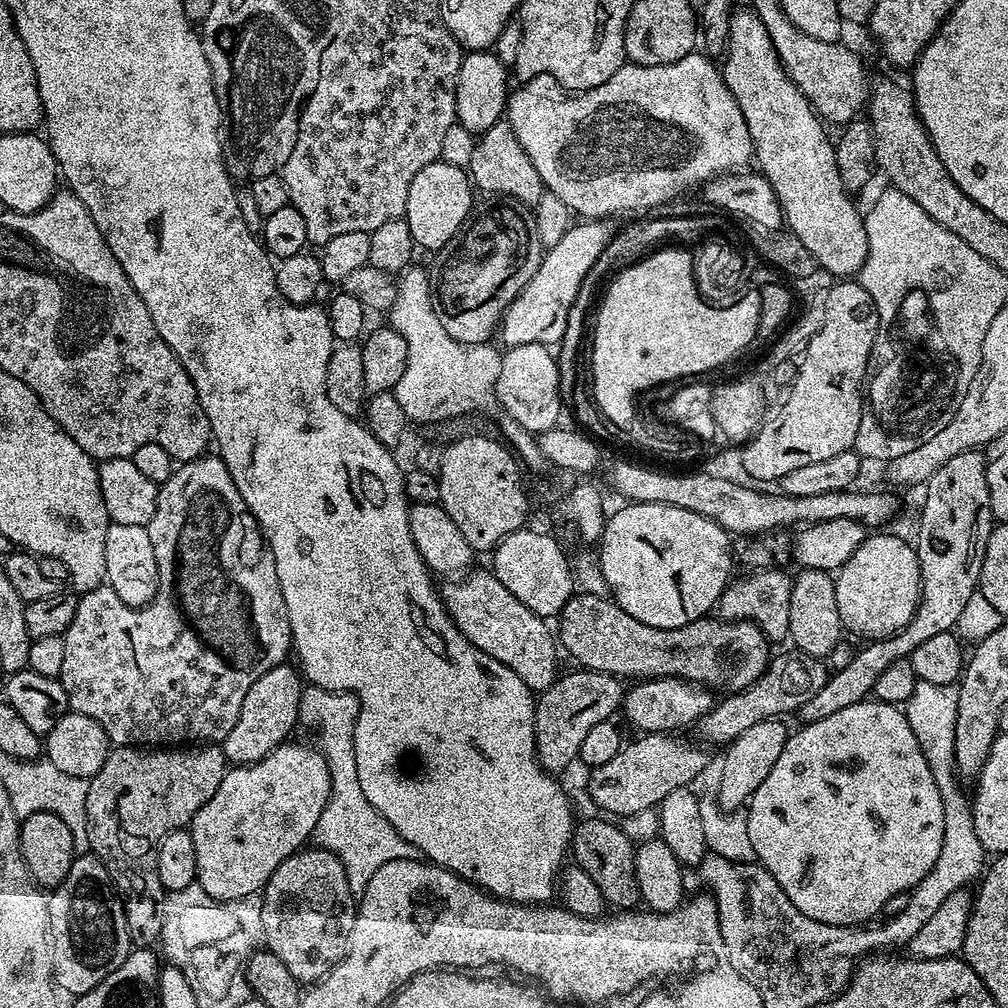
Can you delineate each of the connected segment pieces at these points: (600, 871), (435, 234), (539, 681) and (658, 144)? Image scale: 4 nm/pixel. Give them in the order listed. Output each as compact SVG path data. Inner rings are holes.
M608 818L581 819L573 831L570 852L573 857L576 855L575 867L582 869L590 878L594 878L598 890L602 890L605 901L611 907L613 904L613 909L632 910L641 903L638 878L634 870L634 840L633 837L626 835L619 823Z
M441 159L418 170L418 174L414 174L414 182L410 182L410 194L406 198L403 215L410 226L413 245L417 249L432 248L431 250L446 246L446 242L454 238L474 207L472 192L474 193L474 188L467 171L458 166L450 166Z
M476 571L445 583L448 585L442 588L444 609L473 646L510 666L510 670L514 670L514 674L518 674L533 693L545 692L558 679L556 667L560 664L556 657L558 640L553 629L552 632L548 629L549 621L522 606L522 602L518 602L518 598L514 598L514 594L510 594L510 590L506 590L491 571Z
M693 51L688 56L670 65L644 66L629 62L623 64L609 80L602 82L602 86L591 88L585 92L568 94L565 100L559 100L556 96L547 96L544 92L535 92L532 86L520 86L520 89L513 91L508 98L506 109L506 123L512 127L518 142L522 142L522 150L534 162L534 170L538 170L538 178L542 178L547 191L558 194L562 202L571 208L573 213L580 218L612 218L615 212L632 212L635 208L649 210L655 204L683 197L692 187L703 186L709 180L715 180L733 170L744 170L753 163L754 149L750 130L746 126L746 118L724 81L724 73L719 67L716 68L704 56L699 56L699 51Z

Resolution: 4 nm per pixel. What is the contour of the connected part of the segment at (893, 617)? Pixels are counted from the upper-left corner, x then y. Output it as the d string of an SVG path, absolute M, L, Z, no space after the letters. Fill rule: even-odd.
M880 534L869 535L834 576L841 625L847 631L849 628L856 636L865 636L865 641L868 642L885 640L901 632L910 622L910 618L914 618L920 601L920 563L916 557L915 547L891 534L876 535Z

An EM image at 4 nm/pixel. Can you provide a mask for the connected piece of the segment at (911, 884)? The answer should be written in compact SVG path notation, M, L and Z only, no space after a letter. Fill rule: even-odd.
M875 698L863 700L854 706L846 706L846 710L838 710L838 714L830 714L830 718L822 718L813 724L804 724L797 732L795 729L789 735L782 754L778 754L778 762L774 762L774 770L766 774L762 786L758 786L758 790L748 801L746 815L750 846L754 846L756 860L775 878L778 886L782 886L786 898L790 898L790 902L794 902L794 906L798 906L802 914L827 924L867 925L869 921L884 912L886 902L894 898L894 894L911 893L916 884L930 874L934 862L938 860L938 853L942 850L942 830L944 829L942 794L938 794L938 786L922 754L922 746L918 746L918 738L914 738L914 730L910 730L907 715L897 705L886 704Z

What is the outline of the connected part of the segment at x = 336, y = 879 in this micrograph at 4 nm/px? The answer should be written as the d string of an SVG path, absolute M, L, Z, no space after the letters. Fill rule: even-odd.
M305 846L270 874L262 890L263 943L282 958L294 978L312 986L324 979L348 952L348 935L354 930L358 900L346 882L344 863L333 852Z

